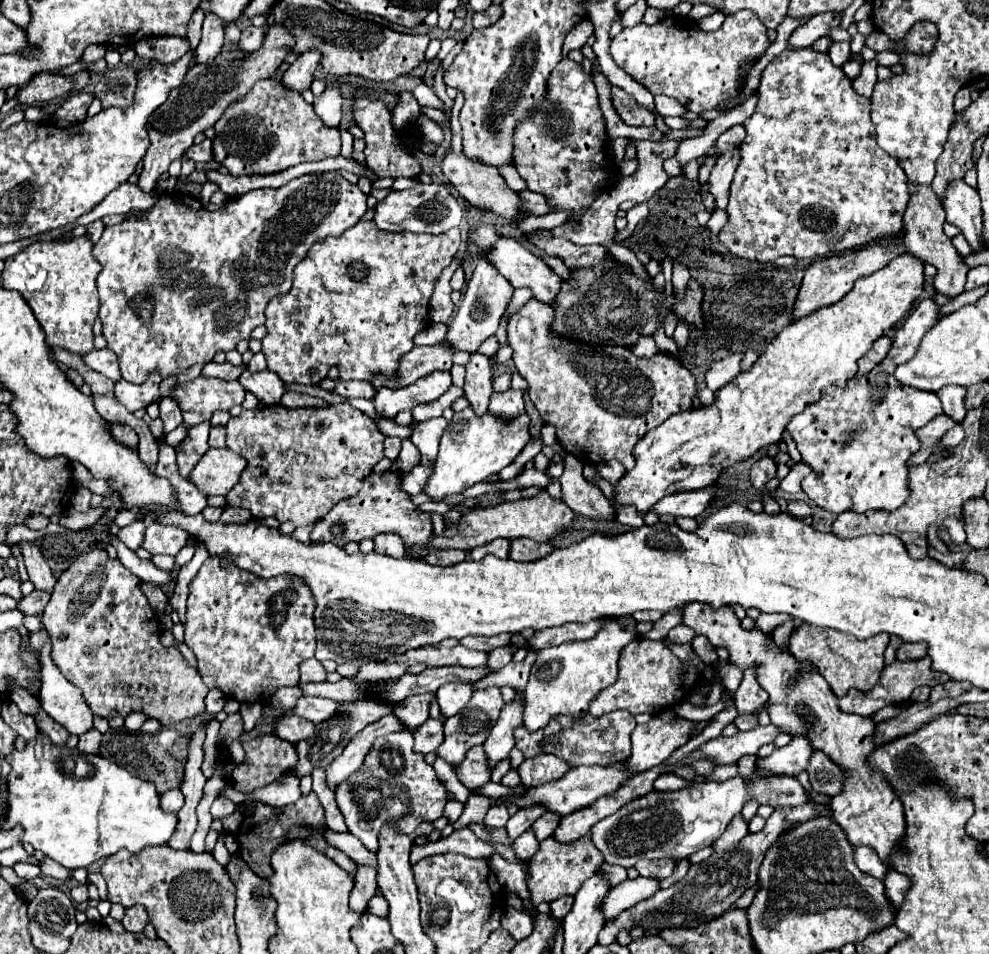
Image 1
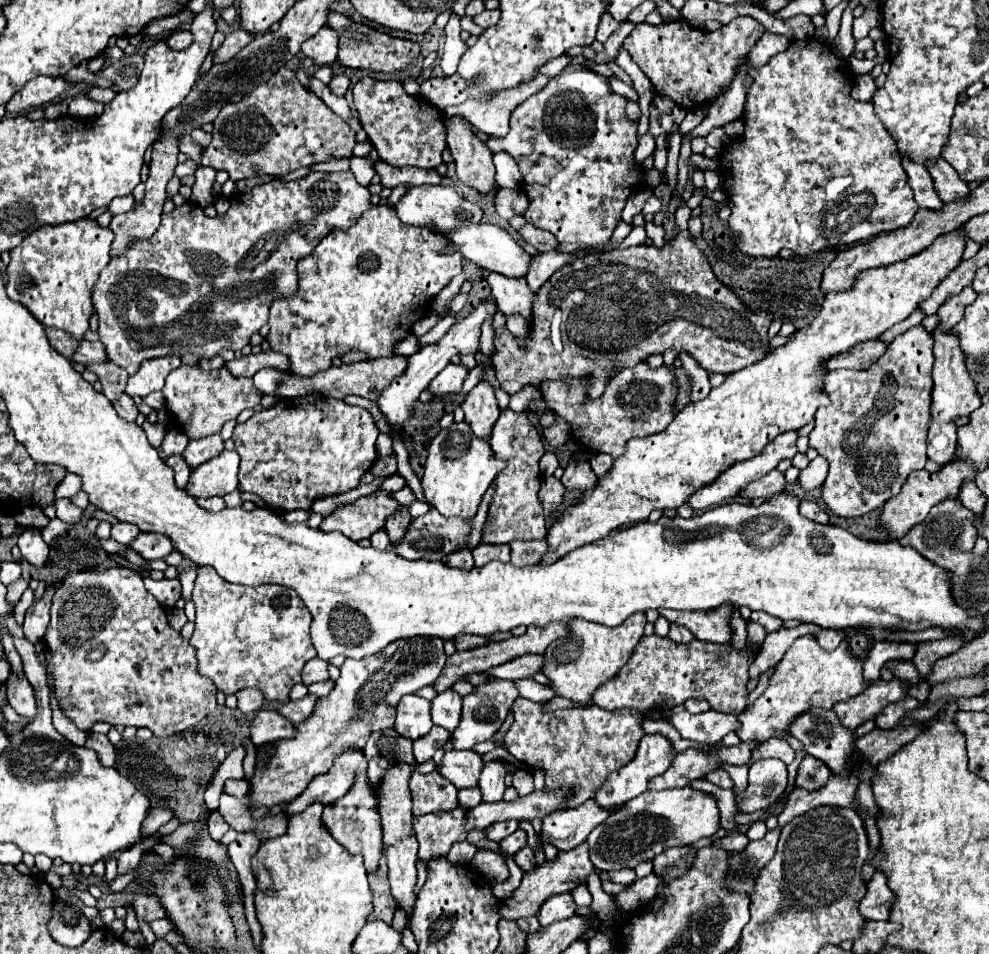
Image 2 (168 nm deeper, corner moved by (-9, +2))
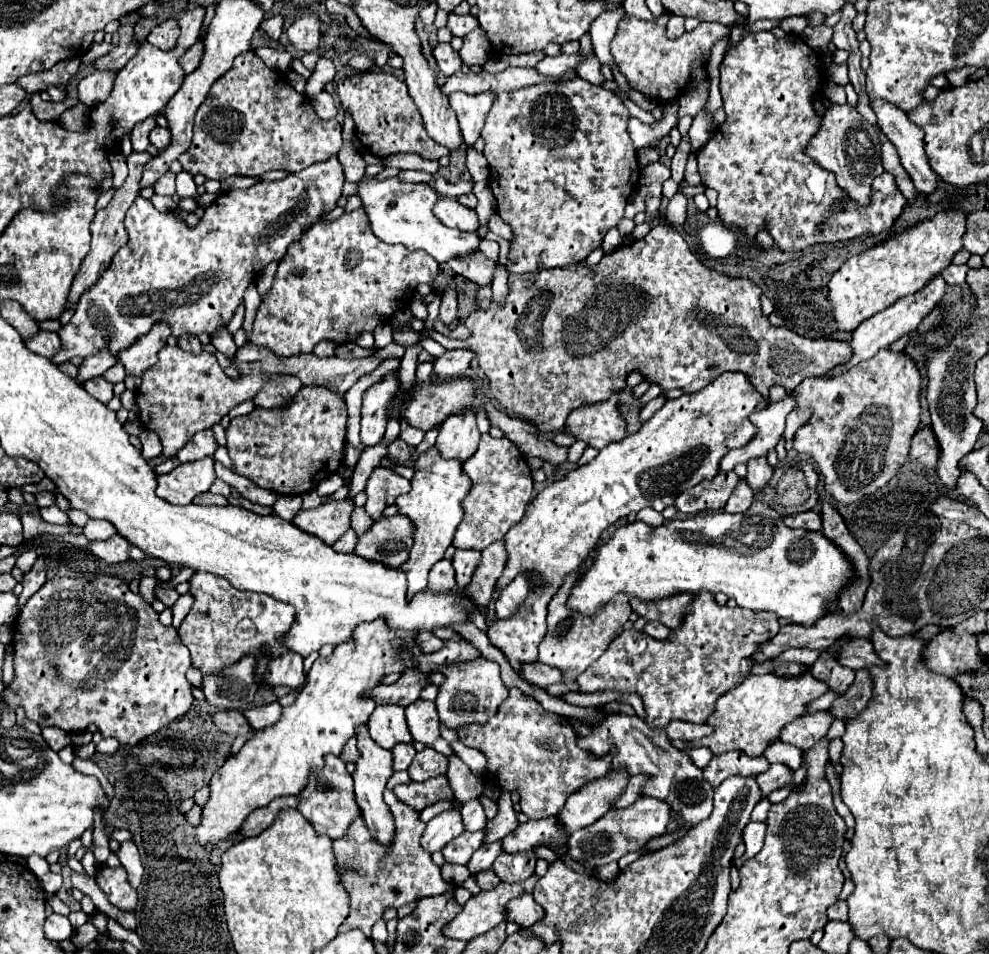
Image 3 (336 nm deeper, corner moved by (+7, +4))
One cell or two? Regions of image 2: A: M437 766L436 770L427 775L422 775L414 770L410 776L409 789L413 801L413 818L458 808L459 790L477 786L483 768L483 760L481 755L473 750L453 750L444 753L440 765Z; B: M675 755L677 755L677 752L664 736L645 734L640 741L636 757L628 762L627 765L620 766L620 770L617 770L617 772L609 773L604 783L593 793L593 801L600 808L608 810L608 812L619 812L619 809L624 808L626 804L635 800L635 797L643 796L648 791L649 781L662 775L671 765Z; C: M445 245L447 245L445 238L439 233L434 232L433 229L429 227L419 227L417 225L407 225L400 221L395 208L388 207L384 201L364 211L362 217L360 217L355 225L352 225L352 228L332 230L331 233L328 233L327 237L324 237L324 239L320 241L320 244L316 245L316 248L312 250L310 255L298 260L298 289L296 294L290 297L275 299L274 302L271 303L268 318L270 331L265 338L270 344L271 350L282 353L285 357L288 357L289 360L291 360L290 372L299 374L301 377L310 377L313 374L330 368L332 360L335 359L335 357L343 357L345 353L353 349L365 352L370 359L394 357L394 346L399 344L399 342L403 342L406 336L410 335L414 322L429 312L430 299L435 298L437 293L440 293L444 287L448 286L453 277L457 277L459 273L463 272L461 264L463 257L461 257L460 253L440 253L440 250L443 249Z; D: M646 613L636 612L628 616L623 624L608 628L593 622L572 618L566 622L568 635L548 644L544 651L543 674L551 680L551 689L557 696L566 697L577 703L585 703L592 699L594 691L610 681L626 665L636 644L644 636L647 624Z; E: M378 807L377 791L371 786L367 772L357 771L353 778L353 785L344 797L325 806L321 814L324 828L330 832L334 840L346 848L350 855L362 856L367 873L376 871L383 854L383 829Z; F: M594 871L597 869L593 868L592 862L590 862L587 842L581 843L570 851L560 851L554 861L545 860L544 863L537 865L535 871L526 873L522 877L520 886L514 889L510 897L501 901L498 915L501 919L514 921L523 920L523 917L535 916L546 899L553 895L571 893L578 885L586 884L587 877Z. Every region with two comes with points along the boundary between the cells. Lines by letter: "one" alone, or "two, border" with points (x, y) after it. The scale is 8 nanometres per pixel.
A: two, border (435, 770), (447, 780), (458, 790)
B: one
C: one
D: one
E: one
F: one

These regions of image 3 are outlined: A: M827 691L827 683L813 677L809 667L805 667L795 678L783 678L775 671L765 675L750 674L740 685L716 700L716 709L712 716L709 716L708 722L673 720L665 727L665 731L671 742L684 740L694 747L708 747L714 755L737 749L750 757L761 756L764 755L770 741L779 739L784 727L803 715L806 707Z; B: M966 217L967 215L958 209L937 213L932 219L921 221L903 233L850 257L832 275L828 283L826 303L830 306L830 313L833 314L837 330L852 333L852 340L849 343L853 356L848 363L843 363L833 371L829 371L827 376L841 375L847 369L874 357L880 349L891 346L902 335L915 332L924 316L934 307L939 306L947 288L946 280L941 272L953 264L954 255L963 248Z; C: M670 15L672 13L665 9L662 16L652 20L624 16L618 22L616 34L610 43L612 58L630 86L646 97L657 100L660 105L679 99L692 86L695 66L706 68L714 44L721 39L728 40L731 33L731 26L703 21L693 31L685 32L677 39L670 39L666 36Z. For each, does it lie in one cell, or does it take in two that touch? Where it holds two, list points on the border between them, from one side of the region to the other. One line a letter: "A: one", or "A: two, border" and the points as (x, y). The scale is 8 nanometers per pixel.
A: two, border (707, 722), (712, 727), (712, 731), (690, 743)
B: two, border (940, 274), (932, 276), (915, 292), (898, 298), (885, 308), (868, 316), (852, 333)
C: one

